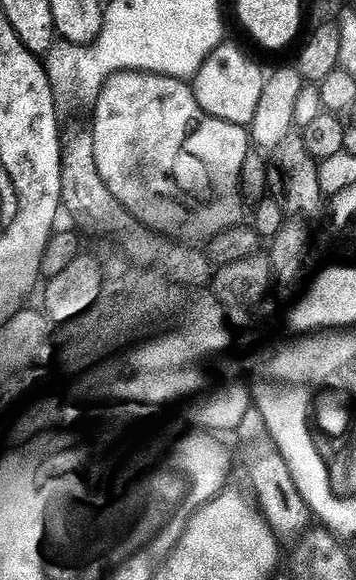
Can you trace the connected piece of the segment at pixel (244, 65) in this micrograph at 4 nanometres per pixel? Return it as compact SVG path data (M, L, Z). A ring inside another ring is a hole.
M221 45L211 52L201 69L195 73L192 88L198 106L203 107L207 114L242 125L255 112L263 80L264 71L262 73L240 48Z

